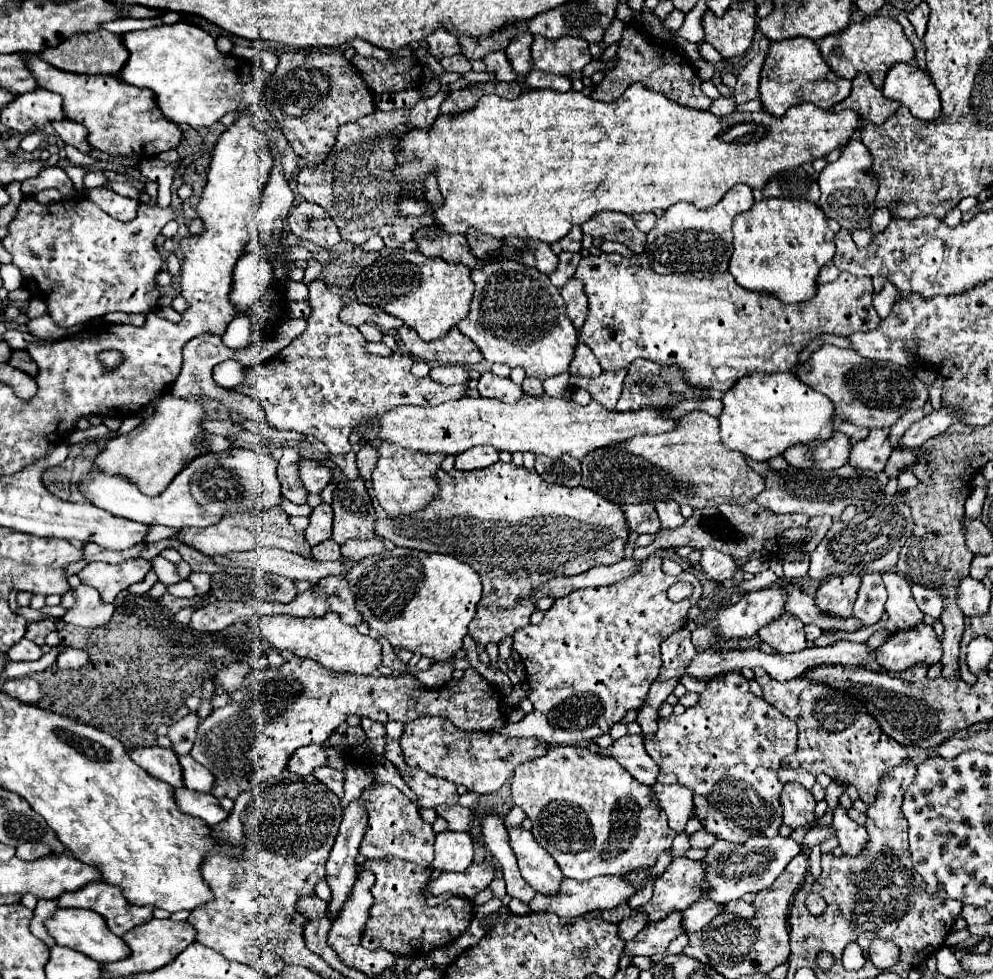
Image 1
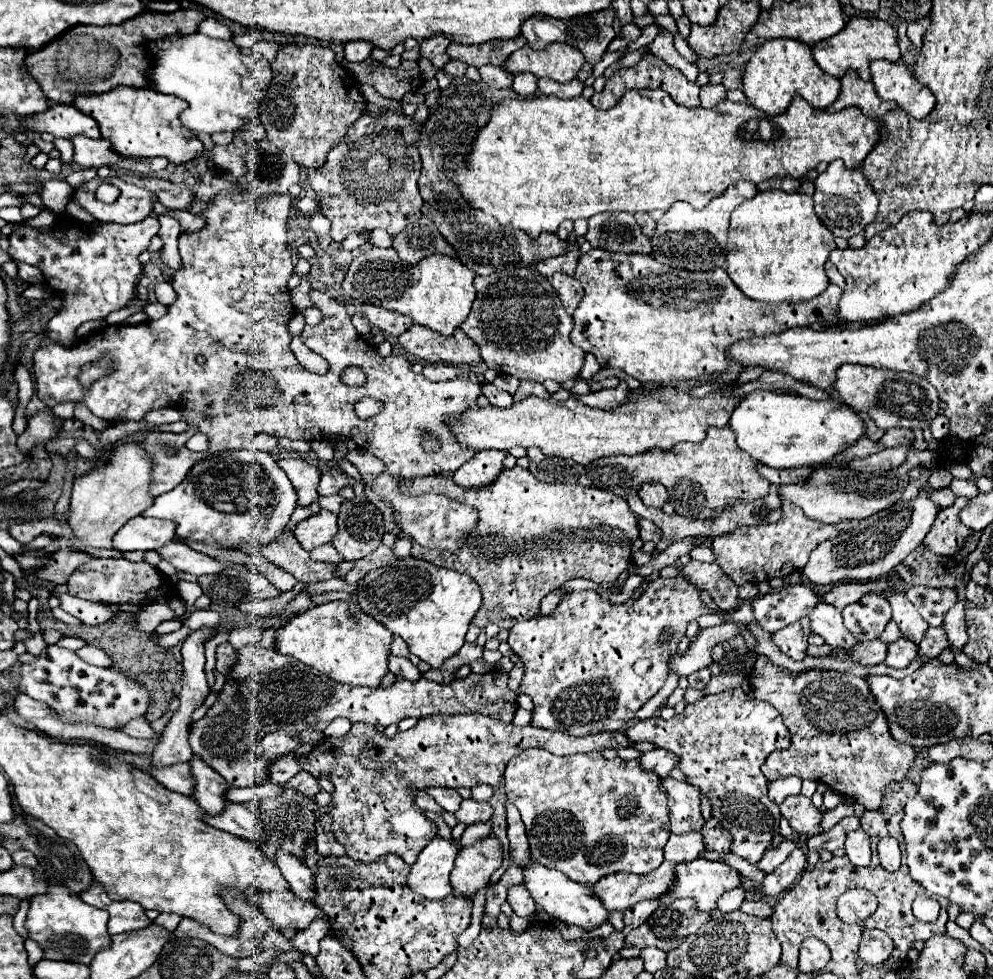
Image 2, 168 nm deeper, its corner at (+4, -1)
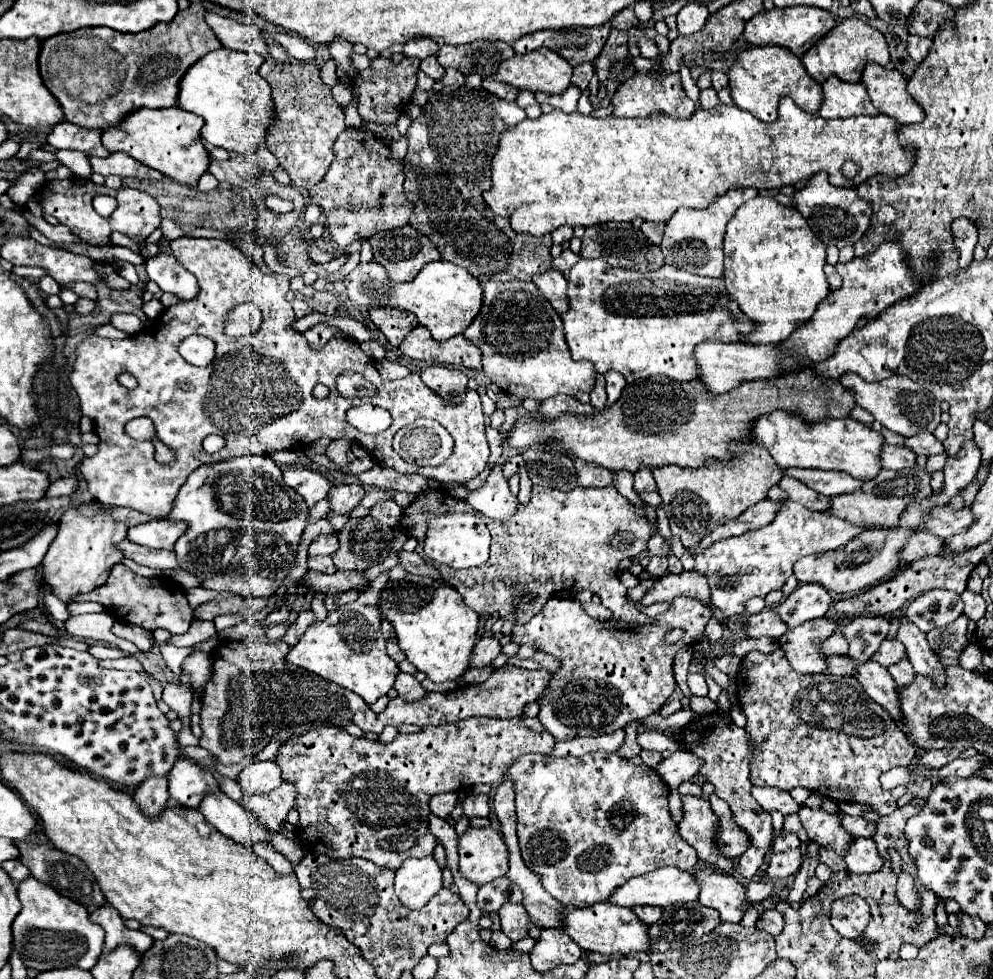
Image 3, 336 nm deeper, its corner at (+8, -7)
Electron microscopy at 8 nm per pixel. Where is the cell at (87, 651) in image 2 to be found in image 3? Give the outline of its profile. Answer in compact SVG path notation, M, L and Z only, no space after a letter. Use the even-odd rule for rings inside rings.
M125 656L125 658L119 658L119 660L99 660L99 666L101 668L117 668L117 670L137 670L137 672L143 672L143 666L137 658L133 656Z

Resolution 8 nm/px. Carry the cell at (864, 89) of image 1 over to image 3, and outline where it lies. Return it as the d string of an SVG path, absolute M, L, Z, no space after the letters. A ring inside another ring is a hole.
M831 76L823 84L823 106L819 110L819 116L823 118L851 118L861 114L881 114L879 108L875 108L867 96L867 88L857 82L849 84L835 76Z

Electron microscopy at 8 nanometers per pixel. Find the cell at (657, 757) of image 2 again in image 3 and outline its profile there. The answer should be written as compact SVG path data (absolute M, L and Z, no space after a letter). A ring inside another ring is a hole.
M673 752L669 758L663 758L655 770L659 772L661 780L671 788L671 790L677 790L677 786L683 782L683 780L691 780L697 770L701 766L701 760L697 756L693 756L691 752Z

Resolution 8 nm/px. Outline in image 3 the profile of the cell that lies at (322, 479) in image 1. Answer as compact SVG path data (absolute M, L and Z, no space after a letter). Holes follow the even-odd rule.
M339 484L339 486L333 486L331 492L327 494L327 500L329 500L329 506L333 512L337 514L347 514L349 510L353 510L355 506L359 506L359 500L363 498L365 490L361 484Z

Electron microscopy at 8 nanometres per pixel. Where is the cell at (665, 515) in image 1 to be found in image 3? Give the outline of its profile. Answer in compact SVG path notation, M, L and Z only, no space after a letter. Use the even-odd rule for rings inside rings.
M639 468L635 472L635 492L641 494L641 492L655 492L657 490L657 484L651 476L651 470L649 468Z

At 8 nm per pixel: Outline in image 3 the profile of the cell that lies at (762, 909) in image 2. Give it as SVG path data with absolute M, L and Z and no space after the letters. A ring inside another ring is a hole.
M765 910L759 914L757 928L771 936L777 936L783 930L783 916L777 910Z

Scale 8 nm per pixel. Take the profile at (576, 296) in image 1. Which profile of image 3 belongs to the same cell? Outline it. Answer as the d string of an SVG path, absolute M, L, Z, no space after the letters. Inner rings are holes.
M547 270L545 274L539 274L533 278L537 288L543 292L543 296L551 302L551 306L563 314L569 308L567 300L567 280L557 270Z

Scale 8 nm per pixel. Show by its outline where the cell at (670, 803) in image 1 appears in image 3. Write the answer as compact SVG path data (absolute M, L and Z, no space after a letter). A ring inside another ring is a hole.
M681 796L683 802L683 820L679 826L679 836L697 850L697 856L701 862L707 862L709 866L731 872L733 860L719 854L715 848L715 828L719 826L717 816L713 814L709 802L697 798L697 796Z

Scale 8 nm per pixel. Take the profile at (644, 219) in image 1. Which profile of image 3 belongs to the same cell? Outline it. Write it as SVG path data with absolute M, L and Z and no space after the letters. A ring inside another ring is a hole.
M643 222L641 224L641 230L645 232L645 236L653 242L653 244L659 244L661 242L661 236L663 236L663 224L657 224L657 222Z

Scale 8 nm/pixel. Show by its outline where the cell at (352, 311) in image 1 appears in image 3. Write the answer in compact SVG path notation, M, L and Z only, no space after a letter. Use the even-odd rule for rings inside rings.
M371 308L369 318L395 348L417 326L417 320L411 312L403 312L395 308Z

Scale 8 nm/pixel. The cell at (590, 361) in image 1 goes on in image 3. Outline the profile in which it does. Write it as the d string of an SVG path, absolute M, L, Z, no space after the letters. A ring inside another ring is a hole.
M597 374L597 376L595 376L595 386L591 388L589 396L591 396L591 404L593 404L599 412L605 410L607 396L605 396L605 378L603 378L603 374Z

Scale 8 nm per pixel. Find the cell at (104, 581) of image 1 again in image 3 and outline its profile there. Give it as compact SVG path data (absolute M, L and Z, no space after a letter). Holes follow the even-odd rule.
M125 564L111 568L107 582L87 594L75 596L75 602L99 602L107 612L115 614L119 620L137 624L137 626L167 626L171 634L185 634L189 630L193 612L187 604L185 592L179 584L169 580L169 586L163 578L141 578L133 574Z

